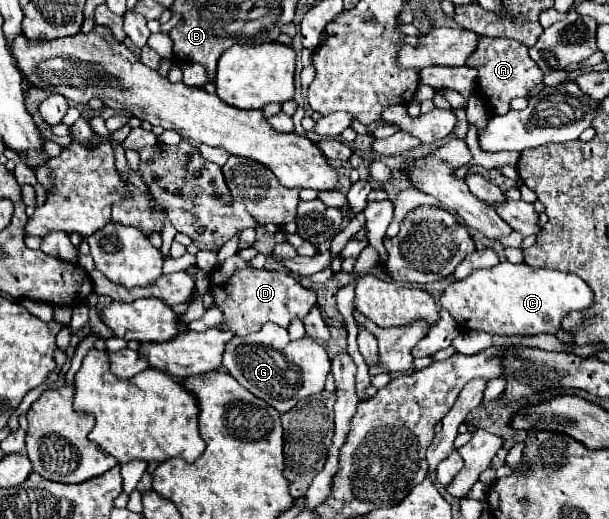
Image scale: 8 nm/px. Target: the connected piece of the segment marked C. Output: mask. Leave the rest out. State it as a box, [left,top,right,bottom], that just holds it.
[441,261,593,337]

